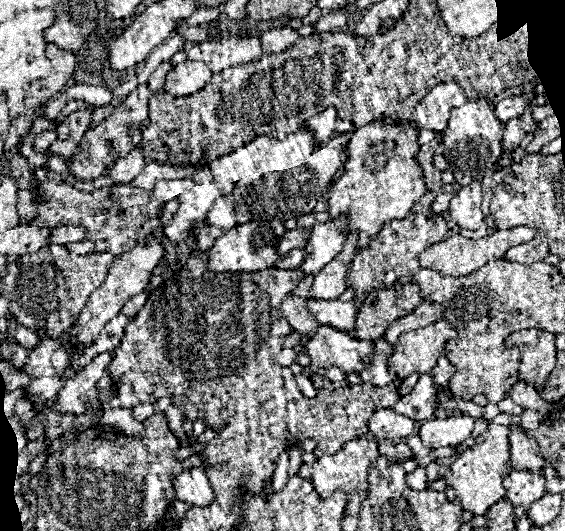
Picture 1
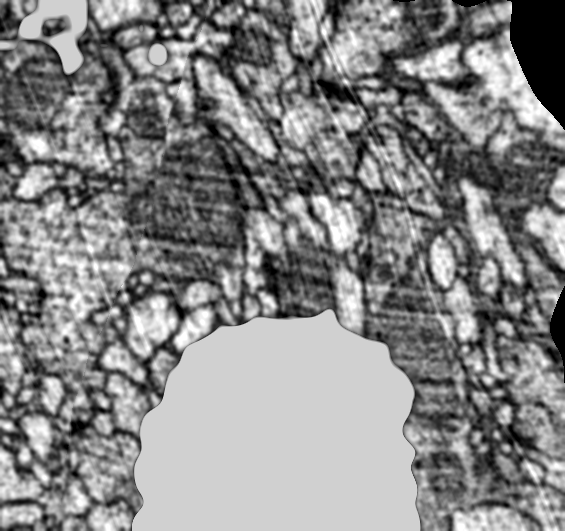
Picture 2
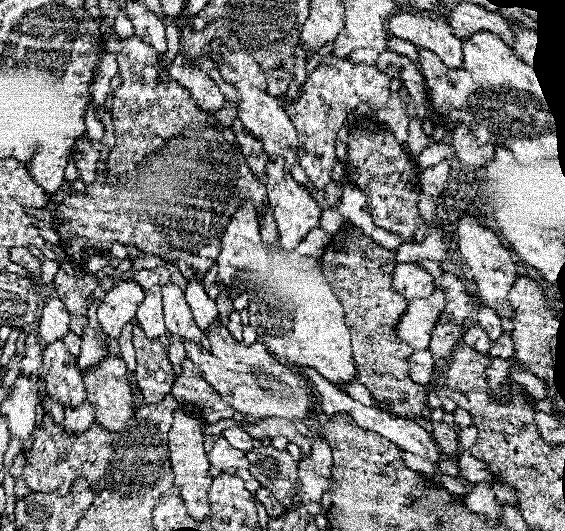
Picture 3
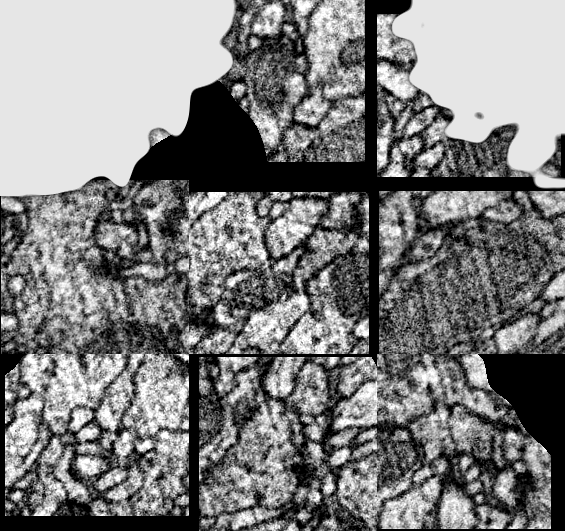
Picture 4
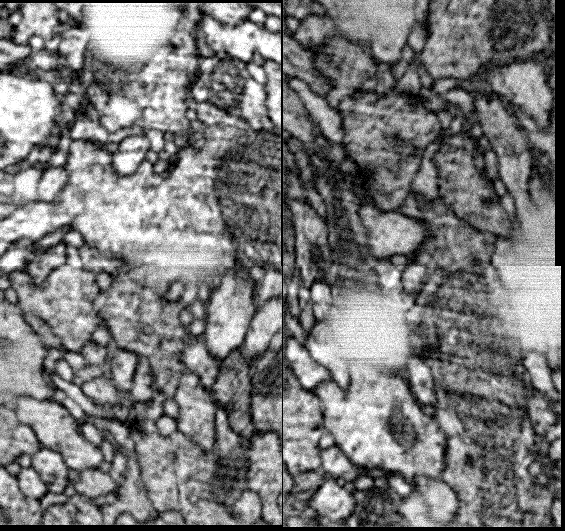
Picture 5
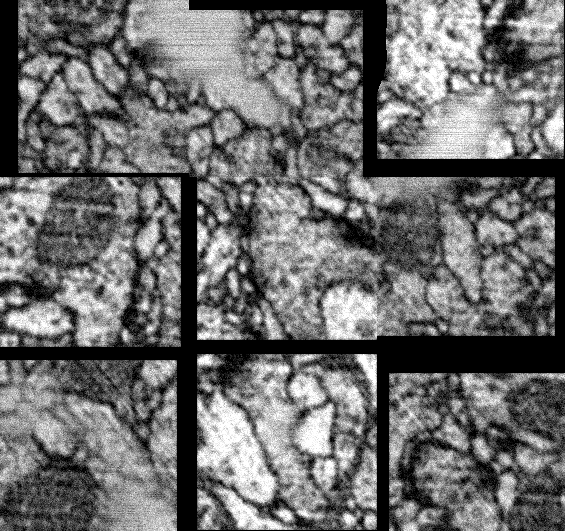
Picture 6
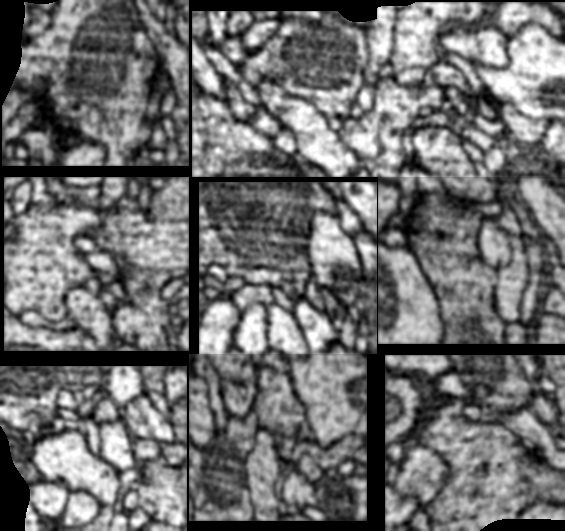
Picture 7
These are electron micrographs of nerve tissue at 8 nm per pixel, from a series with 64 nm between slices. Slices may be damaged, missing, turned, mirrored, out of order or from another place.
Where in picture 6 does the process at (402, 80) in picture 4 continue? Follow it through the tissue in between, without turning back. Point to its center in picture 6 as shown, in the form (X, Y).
(58, 103)

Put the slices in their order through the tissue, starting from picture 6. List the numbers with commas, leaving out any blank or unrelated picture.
6, 3, 7, 1, 2, 5, 4

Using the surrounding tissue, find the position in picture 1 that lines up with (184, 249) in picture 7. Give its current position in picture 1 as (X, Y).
(267, 384)

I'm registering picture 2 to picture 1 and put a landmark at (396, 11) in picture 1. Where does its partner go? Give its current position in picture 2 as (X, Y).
(489, 464)

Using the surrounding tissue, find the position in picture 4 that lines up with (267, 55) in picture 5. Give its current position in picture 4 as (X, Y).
(444, 481)

